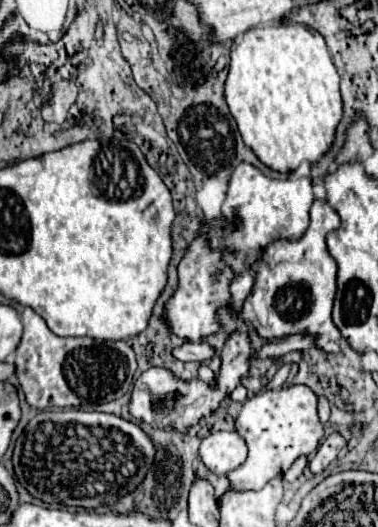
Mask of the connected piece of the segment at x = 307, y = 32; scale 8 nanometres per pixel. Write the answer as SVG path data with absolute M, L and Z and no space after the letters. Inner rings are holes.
M279 23L263 29L249 29L231 47L229 75L225 79L225 101L247 147L275 171L295 171L303 159L315 163L333 143L335 127L343 115L339 95L339 75L331 53L319 31L301 23Z

